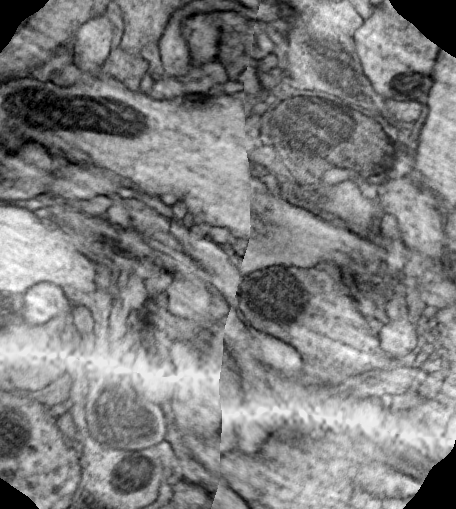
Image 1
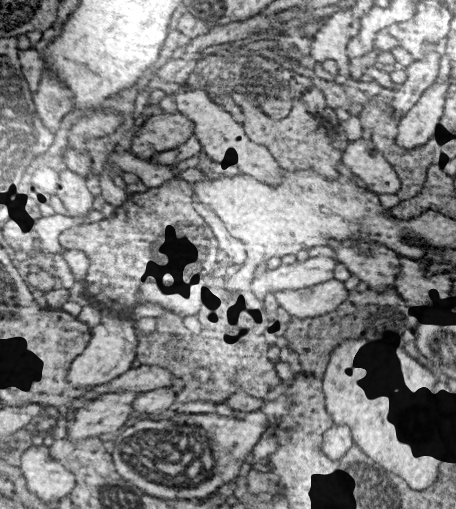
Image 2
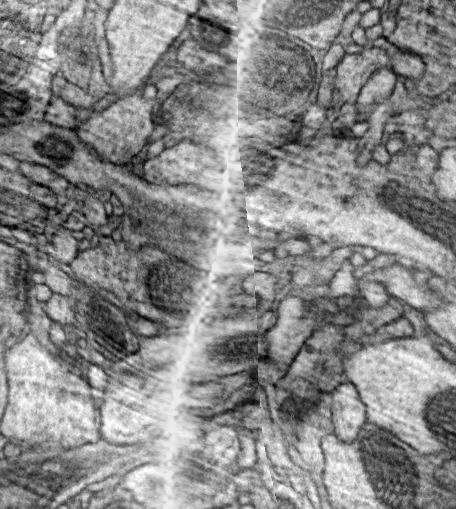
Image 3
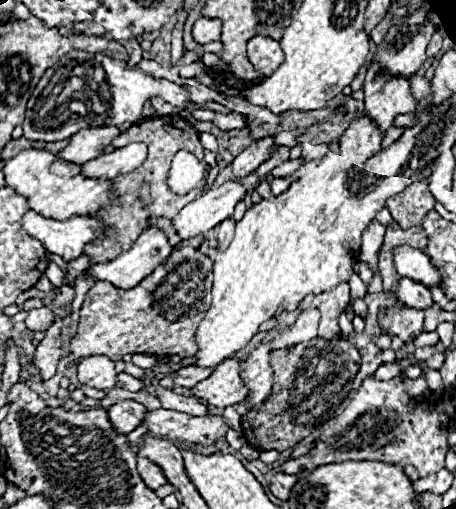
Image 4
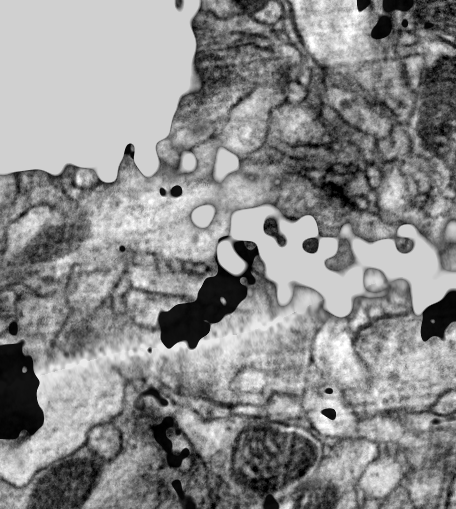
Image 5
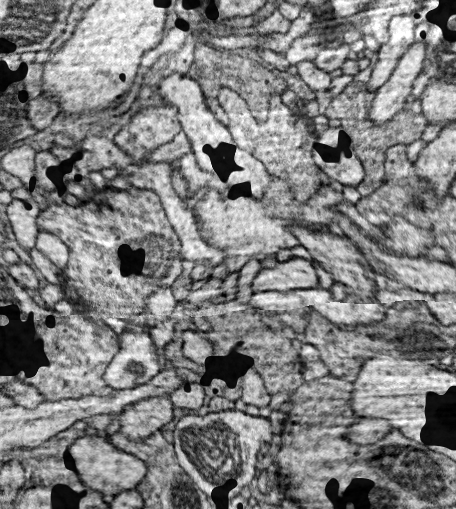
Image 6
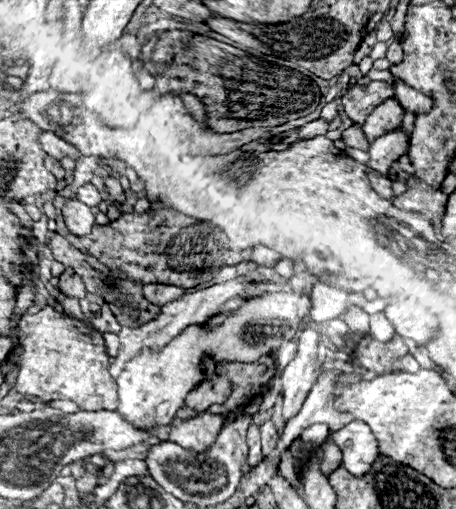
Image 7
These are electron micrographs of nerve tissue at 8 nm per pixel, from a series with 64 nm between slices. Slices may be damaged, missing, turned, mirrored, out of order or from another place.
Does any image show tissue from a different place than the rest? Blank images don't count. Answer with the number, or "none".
none

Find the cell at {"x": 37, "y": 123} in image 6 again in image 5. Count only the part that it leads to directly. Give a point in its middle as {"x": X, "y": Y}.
{"x": 392, "y": 92}

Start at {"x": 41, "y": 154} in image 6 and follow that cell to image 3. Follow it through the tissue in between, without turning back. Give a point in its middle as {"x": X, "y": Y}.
{"x": 64, "y": 249}

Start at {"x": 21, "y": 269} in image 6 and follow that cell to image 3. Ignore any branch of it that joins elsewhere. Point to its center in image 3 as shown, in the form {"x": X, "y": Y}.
{"x": 61, "y": 309}

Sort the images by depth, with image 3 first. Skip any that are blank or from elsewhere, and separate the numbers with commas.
3, 7, 1, 4, 5, 2, 6

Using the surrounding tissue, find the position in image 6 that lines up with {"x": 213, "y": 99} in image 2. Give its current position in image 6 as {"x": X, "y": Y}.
{"x": 203, "y": 96}

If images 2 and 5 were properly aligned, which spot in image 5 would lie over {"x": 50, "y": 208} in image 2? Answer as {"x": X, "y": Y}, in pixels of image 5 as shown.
{"x": 414, "y": 198}

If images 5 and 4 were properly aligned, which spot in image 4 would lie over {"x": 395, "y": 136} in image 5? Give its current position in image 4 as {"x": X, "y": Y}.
{"x": 131, "y": 419}

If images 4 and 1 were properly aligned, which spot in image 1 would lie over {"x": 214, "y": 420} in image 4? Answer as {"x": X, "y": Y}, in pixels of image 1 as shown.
{"x": 392, "y": 200}

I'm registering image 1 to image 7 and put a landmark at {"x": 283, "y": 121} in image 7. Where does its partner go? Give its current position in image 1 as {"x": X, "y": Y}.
{"x": 275, "y": 147}

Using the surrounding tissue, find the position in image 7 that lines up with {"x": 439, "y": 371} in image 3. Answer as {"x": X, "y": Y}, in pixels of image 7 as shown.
{"x": 449, "y": 406}

